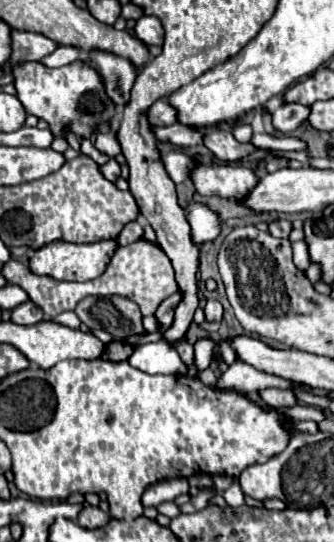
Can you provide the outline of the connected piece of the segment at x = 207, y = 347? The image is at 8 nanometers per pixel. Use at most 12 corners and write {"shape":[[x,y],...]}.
{"shape":[[195,341],[195,367],[205,371],[213,361],[215,341]]}

